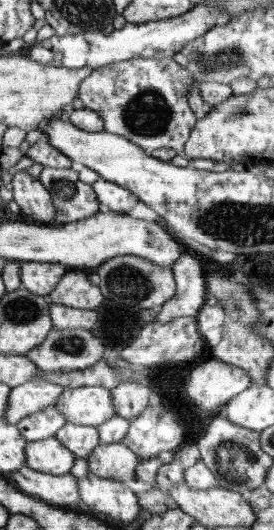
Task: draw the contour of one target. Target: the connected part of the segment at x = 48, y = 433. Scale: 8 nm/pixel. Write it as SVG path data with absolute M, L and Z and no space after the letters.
M53 406L23 417L16 426L23 434L23 439L29 443L55 437L67 422L66 417Z

